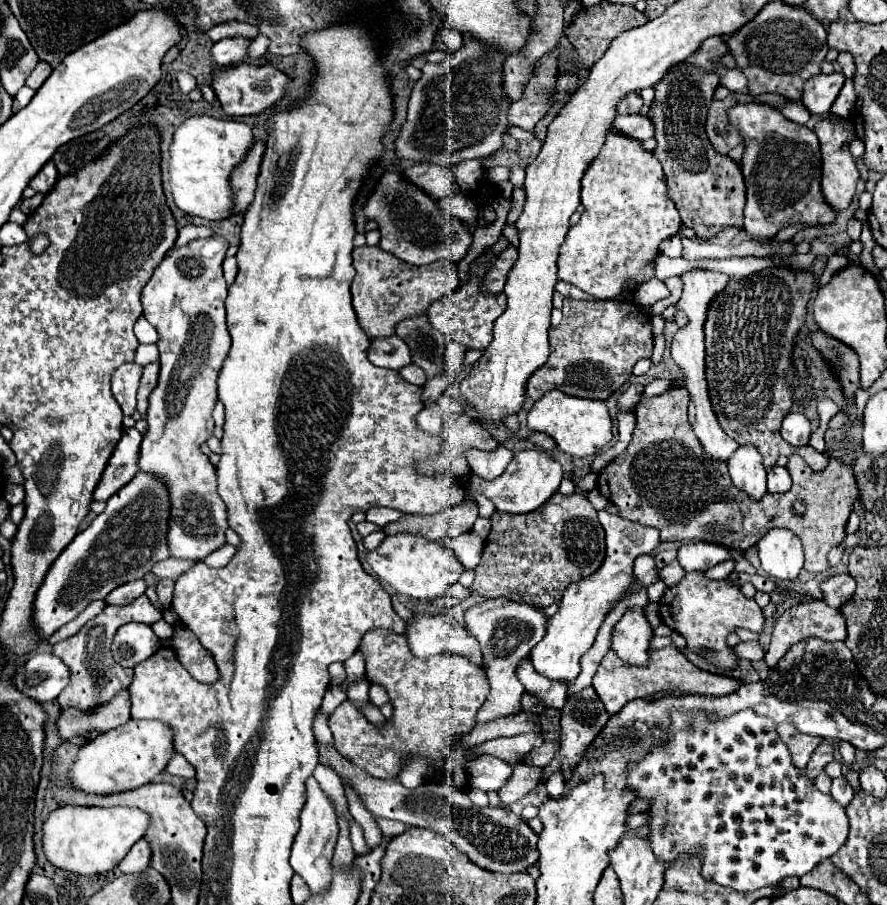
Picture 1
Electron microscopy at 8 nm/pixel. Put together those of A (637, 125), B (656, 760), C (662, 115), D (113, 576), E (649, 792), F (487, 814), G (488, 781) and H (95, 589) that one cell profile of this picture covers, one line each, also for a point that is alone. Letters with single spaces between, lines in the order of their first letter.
A
B E
C
D H
F
G

